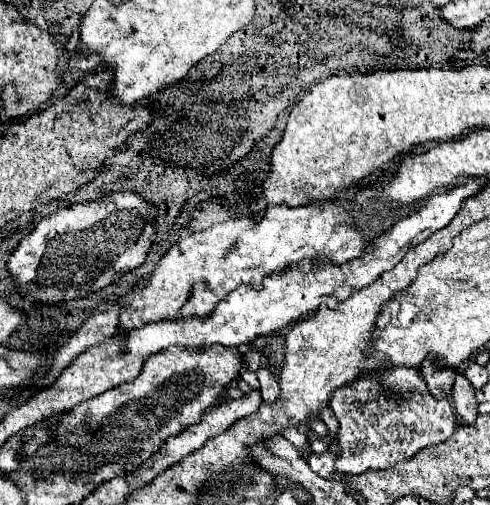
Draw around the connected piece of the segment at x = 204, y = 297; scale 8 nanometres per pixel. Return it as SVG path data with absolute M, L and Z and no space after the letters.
M193 284L193 292L189 294L189 300L185 302L185 308L181 310L181 316L205 316L211 314L217 306L217 296L205 288L205 284Z

